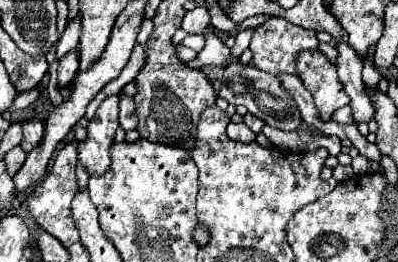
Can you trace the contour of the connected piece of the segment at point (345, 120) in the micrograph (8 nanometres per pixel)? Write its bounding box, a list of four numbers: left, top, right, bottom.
[332,107,354,125]

